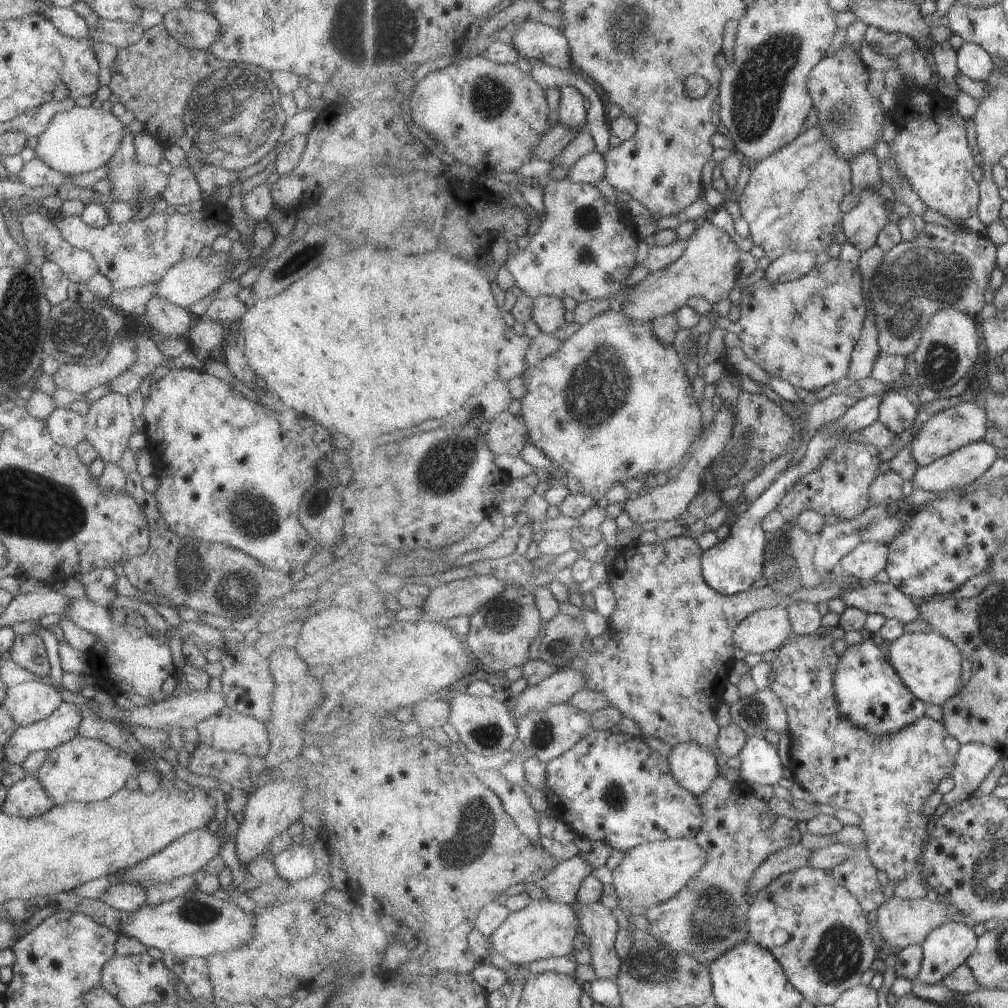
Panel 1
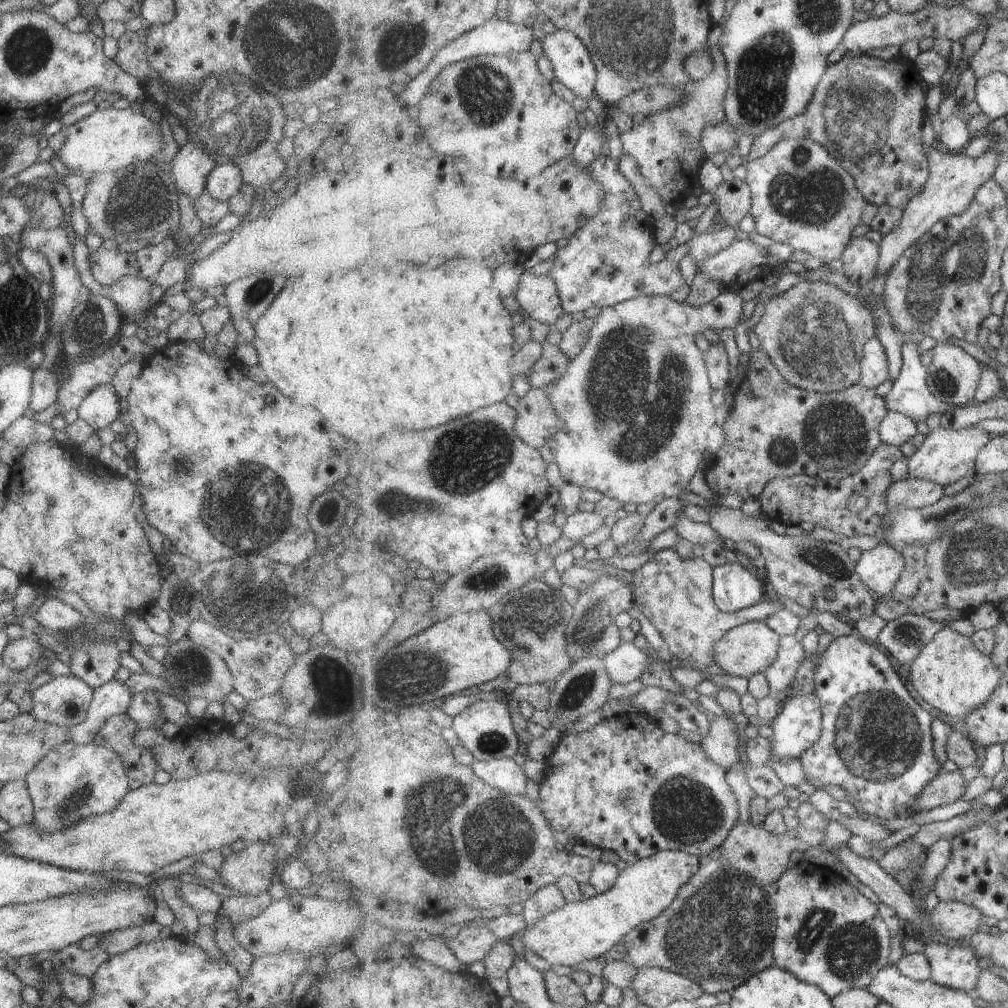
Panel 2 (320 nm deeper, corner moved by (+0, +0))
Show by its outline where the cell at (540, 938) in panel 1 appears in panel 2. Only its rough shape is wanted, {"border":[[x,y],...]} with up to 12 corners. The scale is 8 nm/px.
{"border":[[661,851],[522,932],[574,968],[667,910],[701,858]]}

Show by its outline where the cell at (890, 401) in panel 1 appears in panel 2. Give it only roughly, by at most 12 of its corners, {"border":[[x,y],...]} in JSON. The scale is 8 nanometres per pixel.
{"border":[[888,411],[879,425],[882,442],[903,446],[919,434],[917,421]]}

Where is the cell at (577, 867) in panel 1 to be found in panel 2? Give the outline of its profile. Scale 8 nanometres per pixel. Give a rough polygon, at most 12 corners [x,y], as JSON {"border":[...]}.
{"border":[[556,884],[543,887],[523,904],[527,926],[565,907]]}

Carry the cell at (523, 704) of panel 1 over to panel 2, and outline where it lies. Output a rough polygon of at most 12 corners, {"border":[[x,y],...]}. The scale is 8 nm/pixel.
{"border":[[633,643],[604,658],[612,684],[643,676],[651,658]]}

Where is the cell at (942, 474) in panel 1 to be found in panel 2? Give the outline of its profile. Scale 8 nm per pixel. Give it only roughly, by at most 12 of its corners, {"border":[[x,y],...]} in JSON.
{"border":[[909,477],[895,481],[889,508],[922,509],[938,503],[944,488]]}

